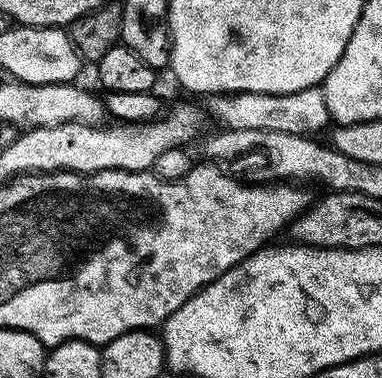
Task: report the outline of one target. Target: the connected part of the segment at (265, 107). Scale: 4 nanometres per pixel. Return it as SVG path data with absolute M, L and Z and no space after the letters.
M323 88L303 89L293 93L229 93L212 95L207 98L209 114L221 117L229 129L249 129L250 131L286 131L290 135L316 135L319 129L327 130L330 125Z

